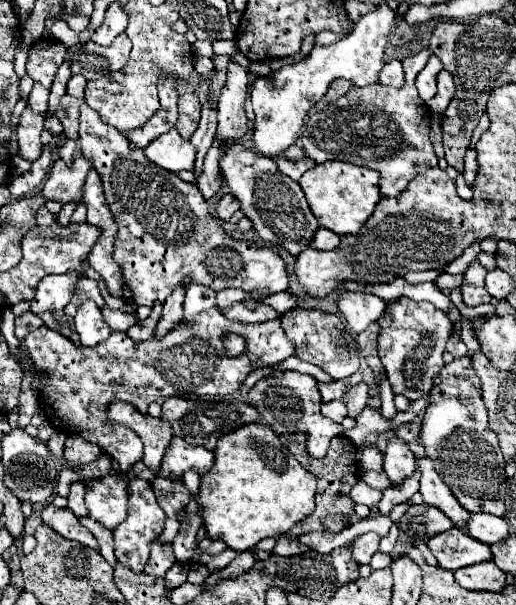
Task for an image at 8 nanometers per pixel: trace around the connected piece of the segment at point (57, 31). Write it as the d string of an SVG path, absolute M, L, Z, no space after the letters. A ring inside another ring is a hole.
M58 19L58 21L54 21L54 25L50 27L50 31L48 31L54 39L58 39L60 43L64 43L66 47L70 47L72 43L76 43L76 33L66 25L66 21L62 21L62 19Z

